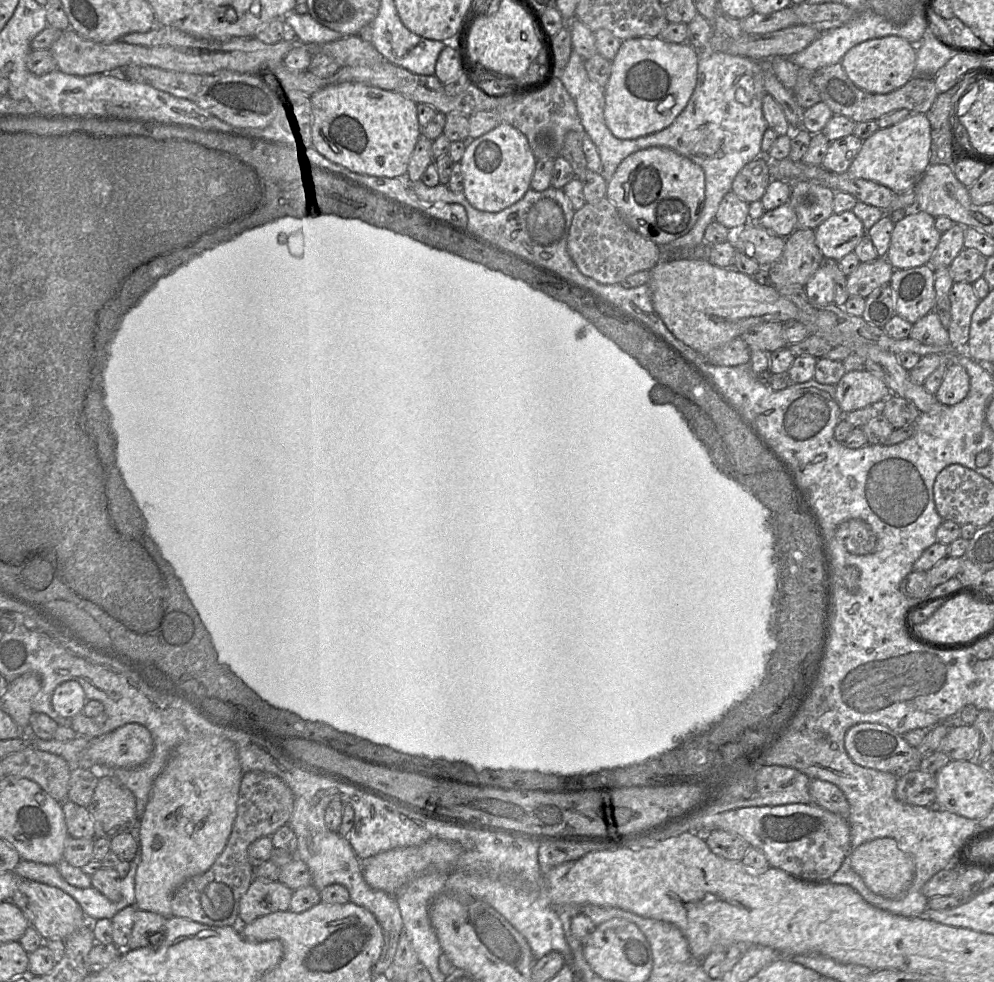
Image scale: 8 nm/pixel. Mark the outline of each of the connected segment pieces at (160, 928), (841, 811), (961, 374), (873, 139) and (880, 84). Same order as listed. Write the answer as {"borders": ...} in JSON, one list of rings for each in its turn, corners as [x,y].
{"borders":[[[[137,909],[128,950],[157,946],[164,934],[167,918],[169,917]]],[[[811,780],[809,793],[811,804],[839,815],[847,821],[849,820],[850,805],[844,793],[837,786],[822,780]]],[[[956,362],[947,366],[944,378],[934,394],[942,405],[955,405],[961,402],[969,392],[970,379],[966,370]]],[[[911,113],[904,120],[887,128],[878,129],[863,140],[862,147],[846,173],[852,178],[863,178],[884,185],[895,193],[915,187],[930,165],[931,129],[924,113]]],[[[898,36],[864,41],[852,47],[841,60],[849,79],[862,90],[875,94],[887,94],[905,85],[914,76],[915,63],[916,45]]]]}

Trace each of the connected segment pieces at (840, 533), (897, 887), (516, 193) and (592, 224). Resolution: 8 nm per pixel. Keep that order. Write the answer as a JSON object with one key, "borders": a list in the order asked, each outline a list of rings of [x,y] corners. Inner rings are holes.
{"borders":[[[[858,518],[842,522],[836,529],[836,536],[854,554],[872,553],[877,545],[869,524]]],[[[878,838],[865,842],[850,851],[850,865],[875,894],[897,899],[911,886],[915,865],[910,857],[893,838]]],[[[502,122],[467,145],[460,160],[463,193],[469,203],[478,210],[502,211],[520,200],[531,189],[536,162],[527,137],[512,125]]],[[[606,196],[575,211],[567,250],[581,273],[603,284],[618,284],[638,271],[650,271],[663,260],[662,247],[628,226]]]]}

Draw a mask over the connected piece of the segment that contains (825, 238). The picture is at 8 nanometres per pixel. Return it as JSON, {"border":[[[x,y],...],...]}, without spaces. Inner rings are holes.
{"border":[[[852,210],[833,213],[815,229],[816,245],[827,262],[839,262],[867,235]]]}

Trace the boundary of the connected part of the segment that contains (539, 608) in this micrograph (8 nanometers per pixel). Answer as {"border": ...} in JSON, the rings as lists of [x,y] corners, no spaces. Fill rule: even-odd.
{"border":[[[314,215],[314,216],[311,216],[311,217],[308,217],[308,218],[293,218],[293,217],[282,217],[282,218],[279,218],[279,219],[276,219],[276,220],[274,220],[274,221],[271,221],[271,222],[269,222],[269,223],[266,223],[266,224],[264,224],[264,225],[262,225],[262,226],[259,226],[259,227],[256,227],[256,228],[252,228],[252,229],[249,229],[249,230],[246,230],[246,231],[244,231],[244,232],[242,232],[242,233],[241,233],[241,234],[239,234],[239,235],[238,235],[238,236],[236,236],[236,237],[234,237],[234,238],[232,238],[232,239],[230,239],[230,240],[229,240],[229,241],[226,241],[226,242],[224,242],[224,243],[221,243],[221,244],[219,244],[219,245],[217,245],[217,246],[215,246],[215,247],[214,247],[214,248],[211,248],[211,249],[207,249],[207,250],[204,250],[204,251],[203,251],[203,252],[201,252],[201,253],[199,253],[199,254],[197,254],[197,255],[195,255],[195,256],[194,256],[194,257],[192,257],[192,258],[191,258],[191,259],[190,259],[190,260],[189,260],[189,261],[188,261],[188,262],[186,262],[186,263],[185,263],[185,264],[183,264],[183,265],[181,265],[181,266],[179,266],[179,267],[177,267],[177,268],[176,268],[176,269],[174,269],[174,270],[173,270],[173,271],[172,271],[172,272],[171,272],[171,273],[169,273],[169,274],[168,274],[168,275],[166,275],[166,276],[164,276],[164,277],[163,277],[163,278],[161,278],[161,279],[159,279],[159,280],[158,280],[158,281],[157,281],[157,283],[156,283],[156,284],[155,284],[155,285],[154,285],[154,286],[153,286],[153,287],[152,287],[152,289],[151,289],[151,290],[150,290],[150,291],[149,291],[149,292],[148,292],[148,293],[147,293],[147,294],[146,294],[146,295],[145,295],[145,296],[144,296],[144,298],[143,298],[143,299],[142,299],[142,300],[141,300],[141,302],[140,302],[140,303],[139,303],[139,304],[138,304],[138,305],[137,305],[137,306],[135,306],[135,307],[134,307],[134,308],[133,308],[133,309],[131,309],[131,311],[129,311],[129,312],[128,312],[128,313],[127,313],[127,314],[126,314],[126,315],[125,315],[125,316],[124,316],[124,317],[123,317],[123,319],[122,319],[122,321],[121,321],[121,323],[120,323],[120,326],[119,326],[119,328],[118,328],[118,330],[117,330],[117,332],[116,332],[116,334],[115,334],[115,335],[114,335],[114,338],[113,338],[113,340],[112,340],[112,342],[111,342],[111,344],[110,344],[110,346],[109,346],[109,349],[108,349],[108,356],[107,356],[107,359],[106,359],[106,361],[105,361],[105,363],[104,363],[104,365],[103,365],[103,367],[102,367],[102,370],[101,370],[101,378],[102,378],[102,390],[103,390],[103,398],[104,398],[104,404],[105,404],[105,407],[106,407],[106,409],[107,409],[107,411],[108,411],[108,413],[109,413],[109,417],[110,417],[110,426],[111,426],[111,429],[112,429],[112,431],[113,431],[113,433],[114,433],[114,436],[115,436],[115,440],[116,440],[116,449],[115,449],[115,458],[116,458],[116,464],[117,464],[117,467],[118,467],[118,469],[119,469],[119,471],[120,471],[120,473],[121,473],[121,475],[122,475],[122,477],[123,477],[123,479],[124,479],[124,481],[125,481],[125,483],[126,483],[126,485],[127,485],[127,487],[128,487],[128,488],[129,488],[129,489],[130,489],[130,491],[131,491],[131,492],[132,492],[132,494],[133,494],[133,496],[134,496],[134,498],[135,498],[135,500],[136,500],[136,502],[137,502],[137,504],[138,504],[138,506],[139,506],[139,508],[140,508],[140,509],[141,509],[141,510],[142,510],[142,512],[143,512],[143,514],[144,514],[144,517],[145,517],[145,519],[146,519],[146,522],[147,522],[147,532],[148,532],[148,534],[149,534],[149,536],[150,536],[150,537],[151,537],[151,538],[152,538],[152,540],[153,540],[153,541],[154,541],[154,542],[155,542],[155,543],[156,543],[156,545],[157,545],[157,546],[158,546],[158,548],[159,548],[159,550],[160,550],[160,553],[161,553],[161,555],[162,555],[162,557],[163,557],[163,558],[164,558],[164,559],[165,559],[165,560],[166,560],[166,561],[167,561],[167,562],[168,562],[168,563],[169,563],[169,564],[170,564],[170,565],[171,565],[171,566],[172,566],[172,568],[174,568],[174,570],[175,570],[175,572],[176,572],[176,573],[177,573],[177,575],[178,575],[178,576],[179,576],[179,577],[180,577],[180,578],[181,578],[181,579],[182,579],[182,581],[183,581],[183,583],[184,583],[184,586],[185,586],[185,588],[186,588],[186,591],[187,591],[187,592],[188,592],[188,595],[189,595],[189,597],[190,597],[190,598],[191,598],[191,600],[192,600],[192,602],[193,602],[193,604],[194,604],[194,606],[195,606],[195,608],[196,608],[196,609],[197,609],[197,611],[198,611],[198,613],[199,613],[199,615],[200,615],[200,616],[201,616],[201,618],[202,618],[202,620],[203,620],[203,622],[204,622],[204,624],[205,624],[205,626],[206,626],[206,627],[207,627],[207,629],[208,629],[208,630],[209,630],[209,632],[210,632],[210,633],[211,633],[211,635],[212,635],[212,638],[213,638],[213,641],[214,641],[214,643],[215,643],[215,647],[216,647],[216,650],[217,650],[217,652],[218,652],[218,656],[219,656],[219,659],[220,659],[220,660],[221,660],[221,661],[222,661],[222,662],[224,662],[224,663],[227,663],[227,664],[228,664],[228,665],[229,665],[229,666],[230,666],[230,667],[231,667],[231,668],[232,668],[232,669],[233,669],[233,670],[234,670],[234,671],[235,671],[235,672],[236,672],[236,673],[237,673],[237,674],[238,674],[238,675],[239,675],[239,676],[240,676],[240,677],[241,677],[241,678],[242,678],[242,679],[243,679],[243,680],[244,680],[244,681],[245,681],[245,682],[246,682],[246,683],[247,683],[247,684],[248,684],[248,685],[250,685],[250,686],[251,686],[251,687],[252,687],[252,688],[253,688],[253,689],[255,689],[255,690],[256,690],[256,691],[257,691],[257,692],[258,692],[258,693],[259,693],[259,694],[260,694],[260,695],[261,695],[261,696],[262,696],[262,697],[263,697],[263,698],[264,698],[264,699],[266,699],[266,700],[268,700],[268,701],[269,701],[269,702],[271,702],[271,703],[272,703],[272,704],[274,704],[274,705],[276,705],[276,706],[278,706],[278,707],[281,707],[281,708],[285,708],[285,709],[288,709],[288,710],[291,710],[291,711],[293,711],[293,712],[295,712],[295,713],[297,713],[297,714],[299,714],[299,715],[300,715],[300,716],[301,716],[301,717],[303,717],[303,718],[304,718],[304,719],[307,719],[307,720],[317,720],[317,721],[323,721],[323,722],[326,722],[326,723],[328,723],[328,724],[330,724],[330,725],[332,725],[332,726],[333,726],[333,727],[335,727],[335,728],[337,728],[337,729],[339,729],[339,730],[342,730],[342,731],[346,731],[346,732],[350,732],[350,733],[353,733],[353,734],[356,734],[356,735],[358,735],[358,736],[361,736],[361,737],[364,737],[364,738],[367,738],[367,739],[369,739],[369,740],[371,740],[371,741],[374,741],[374,742],[376,742],[376,743],[380,743],[380,744],[385,744],[385,745],[388,745],[388,746],[390,746],[390,747],[393,747],[393,748],[395,748],[395,749],[397,749],[397,750],[400,750],[400,751],[403,751],[403,752],[406,752],[406,753],[409,753],[409,754],[418,754],[418,755],[425,755],[425,756],[428,756],[428,757],[431,757],[431,758],[443,758],[443,759],[447,759],[447,760],[455,760],[455,761],[464,761],[464,762],[468,762],[468,763],[470,763],[470,764],[472,764],[472,765],[474,765],[474,766],[475,766],[475,767],[477,767],[477,768],[492,768],[492,769],[500,769],[500,768],[518,768],[518,769],[524,769],[524,770],[538,770],[538,771],[541,771],[541,772],[551,772],[551,773],[558,773],[558,774],[564,774],[564,775],[571,775],[571,774],[579,774],[579,773],[590,773],[590,772],[593,772],[593,771],[598,771],[598,770],[600,770],[600,769],[604,769],[604,768],[612,768],[612,767],[617,767],[617,766],[624,766],[624,765],[628,765],[628,764],[632,764],[632,763],[635,763],[635,762],[640,762],[640,761],[642,761],[642,760],[645,760],[645,759],[647,759],[647,758],[650,758],[650,757],[652,757],[652,756],[655,756],[655,755],[658,755],[658,754],[660,754],[660,753],[662,753],[662,752],[664,752],[664,751],[666,751],[666,750],[668,750],[668,749],[670,749],[670,748],[671,748],[671,747],[673,747],[673,746],[674,746],[674,745],[675,745],[675,744],[676,744],[676,743],[677,743],[677,742],[678,742],[678,741],[679,741],[679,740],[681,740],[681,739],[682,739],[682,738],[683,738],[683,737],[684,737],[684,736],[686,736],[686,735],[688,735],[688,734],[690,734],[690,733],[692,733],[692,732],[694,732],[694,731],[698,731],[698,730],[702,730],[702,729],[705,729],[705,728],[707,728],[707,727],[709,727],[709,726],[711,726],[711,725],[712,725],[712,724],[714,724],[714,723],[715,723],[715,722],[717,722],[717,721],[718,721],[718,720],[719,720],[719,719],[720,719],[720,718],[721,718],[721,717],[722,717],[722,716],[723,716],[723,715],[724,715],[724,714],[725,714],[725,713],[726,713],[726,712],[727,712],[727,711],[728,711],[728,710],[729,710],[729,709],[730,709],[730,708],[731,708],[731,707],[732,707],[732,706],[733,706],[733,705],[734,705],[734,704],[735,704],[735,703],[737,703],[737,702],[739,702],[739,701],[741,701],[741,700],[743,700],[743,699],[744,699],[744,698],[746,698],[746,697],[747,697],[747,696],[748,696],[748,695],[749,695],[749,694],[750,694],[750,693],[751,693],[751,692],[752,692],[752,691],[753,691],[753,690],[754,690],[754,689],[755,689],[755,688],[757,688],[757,687],[758,687],[758,686],[759,686],[759,685],[760,685],[760,683],[761,683],[761,682],[762,682],[762,681],[763,681],[763,679],[764,679],[764,677],[765,677],[765,674],[766,674],[766,668],[767,668],[767,663],[768,663],[768,660],[769,660],[769,658],[770,658],[770,656],[771,656],[771,654],[772,654],[772,653],[773,653],[773,651],[774,651],[774,650],[775,650],[775,648],[776,648],[776,642],[775,642],[775,639],[774,639],[774,637],[773,637],[773,634],[772,634],[772,623],[773,623],[773,619],[774,619],[774,614],[775,614],[775,598],[776,598],[776,571],[775,571],[775,559],[774,559],[774,550],[773,550],[773,536],[772,536],[772,531],[771,531],[771,527],[770,527],[770,524],[769,524],[769,513],[768,513],[768,510],[767,510],[767,509],[766,509],[766,508],[765,508],[765,507],[764,507],[764,506],[763,506],[763,505],[762,505],[762,504],[761,504],[761,503],[760,503],[760,502],[759,502],[759,501],[758,501],[758,500],[756,500],[756,499],[755,499],[755,498],[754,498],[754,497],[753,497],[753,496],[752,496],[752,495],[751,495],[751,494],[750,494],[750,493],[749,493],[749,492],[748,492],[748,491],[746,491],[746,490],[745,490],[745,489],[744,489],[744,488],[743,488],[743,487],[742,487],[742,486],[740,486],[740,485],[739,485],[739,484],[738,484],[738,483],[736,483],[736,482],[735,482],[735,481],[733,481],[733,480],[731,480],[731,479],[729,479],[729,478],[728,478],[728,477],[726,477],[726,476],[724,476],[724,475],[723,475],[723,474],[721,474],[721,473],[720,473],[720,472],[719,472],[719,471],[718,471],[718,470],[717,470],[717,469],[716,469],[716,468],[715,468],[715,466],[714,466],[714,465],[713,465],[713,464],[712,464],[712,462],[711,462],[711,460],[710,460],[710,457],[709,457],[709,455],[708,455],[708,453],[707,453],[707,451],[706,451],[706,449],[705,449],[705,448],[704,448],[704,446],[703,446],[703,445],[702,445],[702,443],[701,443],[701,442],[700,442],[700,441],[699,441],[699,440],[698,440],[698,439],[697,439],[697,438],[696,438],[696,437],[695,437],[695,436],[694,436],[694,435],[693,435],[693,434],[692,434],[692,432],[691,432],[691,431],[690,431],[690,430],[689,430],[689,428],[688,428],[688,426],[687,426],[687,424],[686,424],[686,422],[685,422],[685,421],[684,421],[684,419],[683,419],[683,418],[682,418],[682,417],[681,417],[681,416],[680,416],[680,414],[679,414],[679,413],[678,413],[678,412],[677,412],[677,410],[676,410],[676,409],[675,409],[675,407],[674,407],[674,406],[672,406],[672,405],[671,405],[671,404],[663,404],[663,405],[653,405],[653,404],[651,404],[651,403],[650,403],[650,401],[649,401],[649,397],[648,397],[648,392],[649,392],[649,390],[650,390],[650,389],[651,389],[651,387],[652,387],[652,385],[653,385],[653,380],[652,380],[652,378],[651,378],[651,377],[650,377],[650,375],[649,375],[649,374],[648,374],[648,373],[647,373],[647,371],[646,371],[646,370],[644,370],[644,369],[643,369],[643,368],[641,368],[641,367],[640,367],[640,366],[639,366],[639,365],[638,365],[638,364],[637,364],[637,362],[636,362],[636,361],[635,361],[635,360],[634,360],[634,359],[633,359],[633,358],[631,358],[631,357],[630,357],[630,356],[629,356],[629,355],[627,355],[627,354],[626,354],[626,353],[624,353],[624,352],[623,352],[623,351],[621,351],[621,350],[620,350],[620,349],[619,349],[619,347],[618,347],[618,346],[617,346],[617,345],[616,345],[616,344],[615,344],[615,343],[613,343],[613,342],[612,342],[612,341],[610,341],[610,340],[609,340],[609,339],[607,339],[607,338],[605,338],[605,337],[604,337],[604,336],[603,336],[603,335],[601,335],[601,334],[600,334],[600,333],[599,333],[599,332],[598,332],[598,330],[597,330],[597,329],[596,329],[596,328],[595,328],[595,327],[594,327],[594,326],[593,326],[593,325],[592,325],[592,324],[590,324],[590,323],[589,323],[589,322],[588,322],[588,321],[586,321],[586,320],[585,320],[585,319],[584,319],[584,318],[583,318],[583,317],[582,317],[582,316],[581,316],[581,315],[580,315],[580,314],[578,314],[578,313],[577,313],[577,312],[575,312],[575,311],[572,311],[572,310],[571,310],[571,309],[570,309],[570,308],[569,308],[569,307],[568,307],[568,306],[567,306],[567,305],[565,305],[565,304],[564,304],[564,303],[561,303],[561,302],[558,302],[558,301],[555,301],[555,300],[553,300],[553,299],[552,299],[552,298],[550,298],[550,297],[548,297],[548,296],[547,296],[547,295],[545,295],[545,294],[543,294],[543,293],[542,293],[542,292],[539,292],[539,291],[536,291],[536,290],[533,290],[533,289],[532,289],[532,288],[531,288],[531,287],[529,287],[529,286],[528,286],[528,285],[527,285],[527,284],[525,284],[525,283],[524,283],[524,282],[522,282],[522,281],[519,281],[519,280],[514,280],[514,279],[511,279],[511,278],[510,278],[510,277],[507,277],[507,276],[505,276],[505,275],[504,275],[504,274],[502,274],[502,273],[500,273],[500,272],[495,272],[495,271],[491,271],[491,270],[489,270],[489,269],[487,269],[487,268],[485,268],[485,267],[484,267],[484,266],[482,266],[482,265],[480,265],[480,264],[476,264],[476,263],[473,263],[473,262],[469,262],[469,261],[467,261],[467,260],[464,260],[464,259],[462,259],[462,258],[460,258],[460,257],[457,257],[457,256],[454,256],[454,255],[452,255],[452,254],[449,254],[449,253],[446,253],[446,252],[440,252],[440,251],[437,251],[437,250],[434,250],[434,249],[431,249],[431,248],[429,248],[429,247],[427,247],[427,246],[425,246],[425,245],[422,245],[422,244],[420,244],[420,243],[418,243],[418,242],[416,242],[416,241],[414,241],[414,240],[412,240],[412,239],[410,239],[410,238],[409,238],[409,237],[406,237],[406,236],[402,236],[402,235],[398,235],[398,234],[395,234],[395,233],[393,233],[393,232],[391,232],[391,231],[388,231],[388,230],[384,230],[384,229],[378,229],[378,228],[375,228],[375,227],[373,227],[373,226],[370,226],[370,225],[368,225],[368,224],[366,224],[366,223],[364,223],[364,222],[362,222],[362,221],[360,221],[360,220],[345,220],[345,219],[342,219],[342,218],[338,218],[338,217],[335,217],[335,216],[322,216],[322,215]],[[581,328],[585,328],[585,330],[586,330],[586,332],[587,332],[587,335],[586,335],[586,336],[585,336],[585,337],[583,337],[583,338],[577,338],[577,334],[576,334],[576,332],[577,332],[577,331],[578,331],[578,330],[579,330],[579,329],[581,329]]]}

